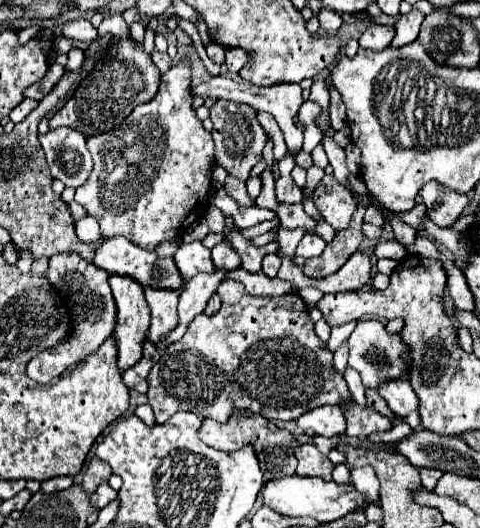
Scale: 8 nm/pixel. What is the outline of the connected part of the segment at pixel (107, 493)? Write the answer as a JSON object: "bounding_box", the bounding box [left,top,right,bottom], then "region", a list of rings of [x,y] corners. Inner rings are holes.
{"bounding_box":[92,480,116,510],"region":[[[104,480],[104,482],[100,482],[100,486],[96,488],[96,492],[92,494],[92,504],[98,508],[98,510],[102,510],[104,506],[108,506],[114,498],[116,498],[116,490],[112,490],[110,486],[108,486],[108,482]]]}

